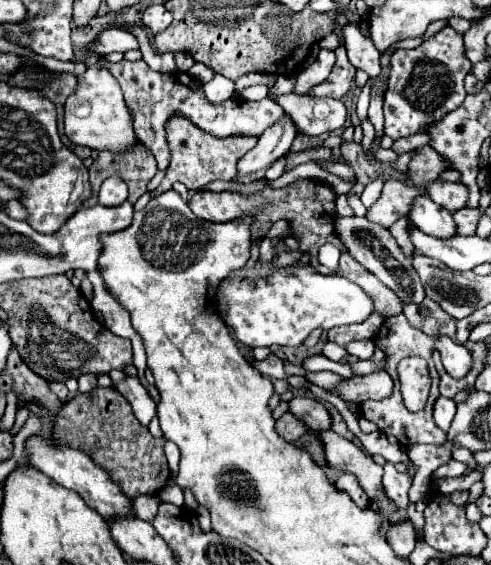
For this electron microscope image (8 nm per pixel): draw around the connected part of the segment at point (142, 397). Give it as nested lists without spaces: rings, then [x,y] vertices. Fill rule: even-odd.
[[[126,377],[124,381],[120,381],[114,387],[130,401],[130,405],[132,405],[134,415],[138,417],[138,421],[142,425],[148,425],[150,419],[156,415],[156,403],[148,395],[148,391],[140,385],[140,381],[136,377]]]

